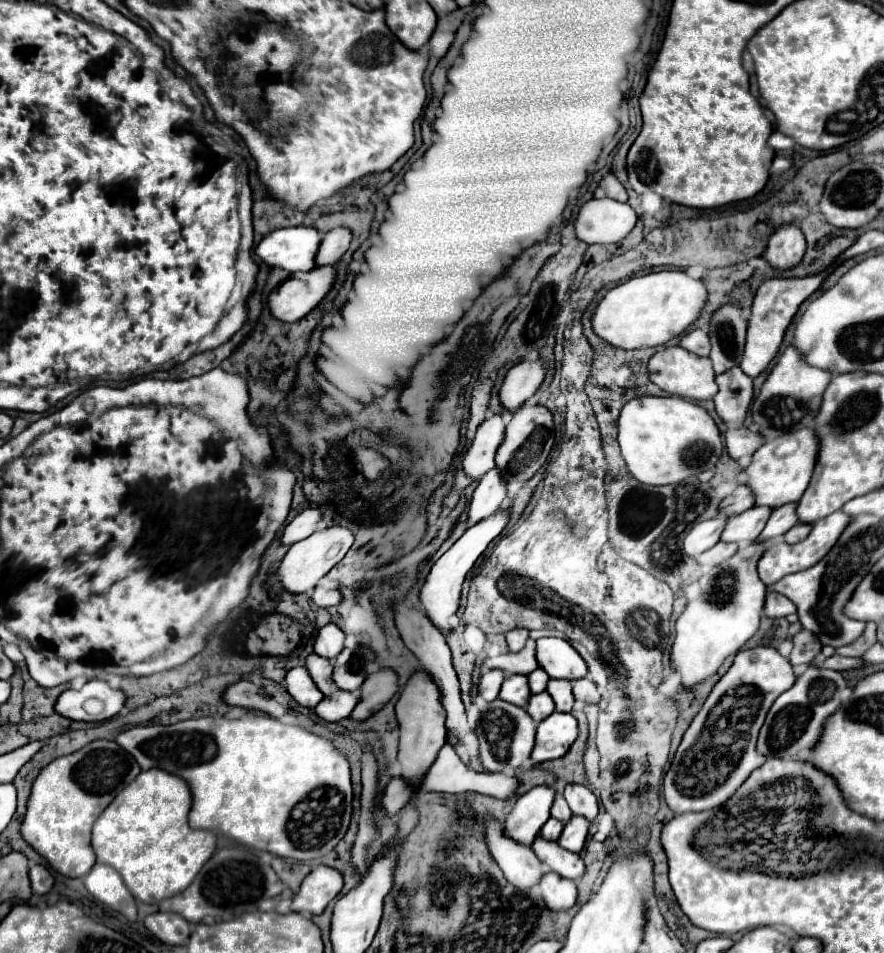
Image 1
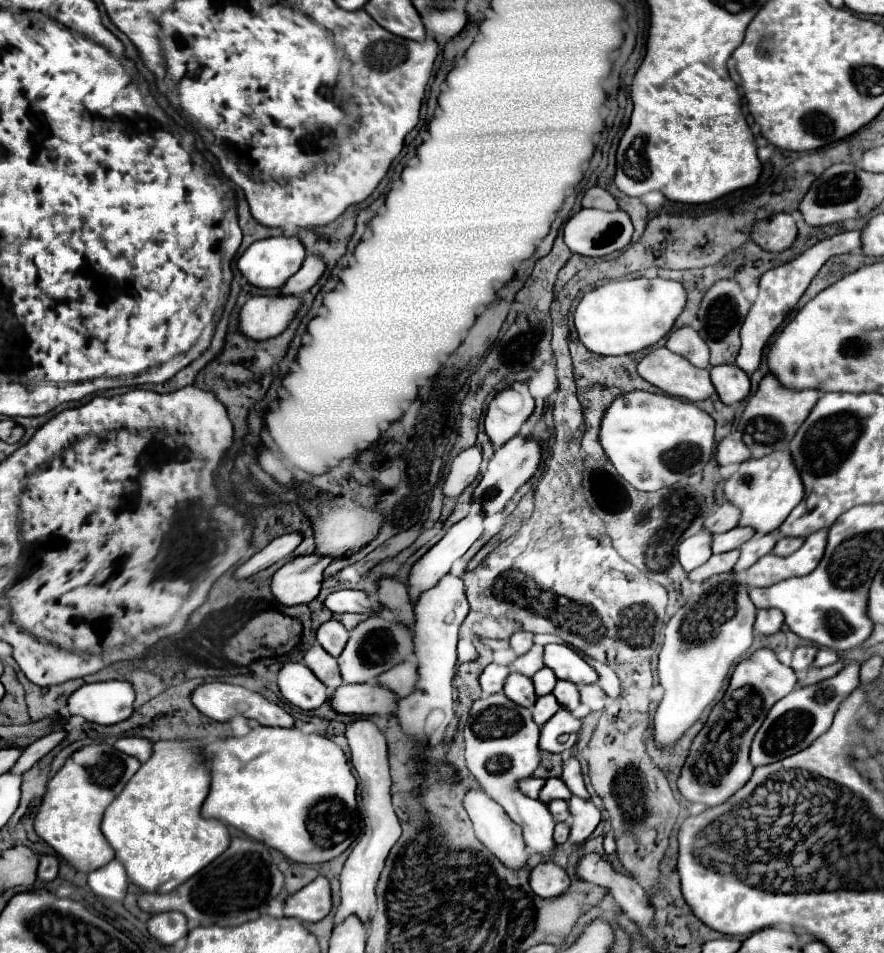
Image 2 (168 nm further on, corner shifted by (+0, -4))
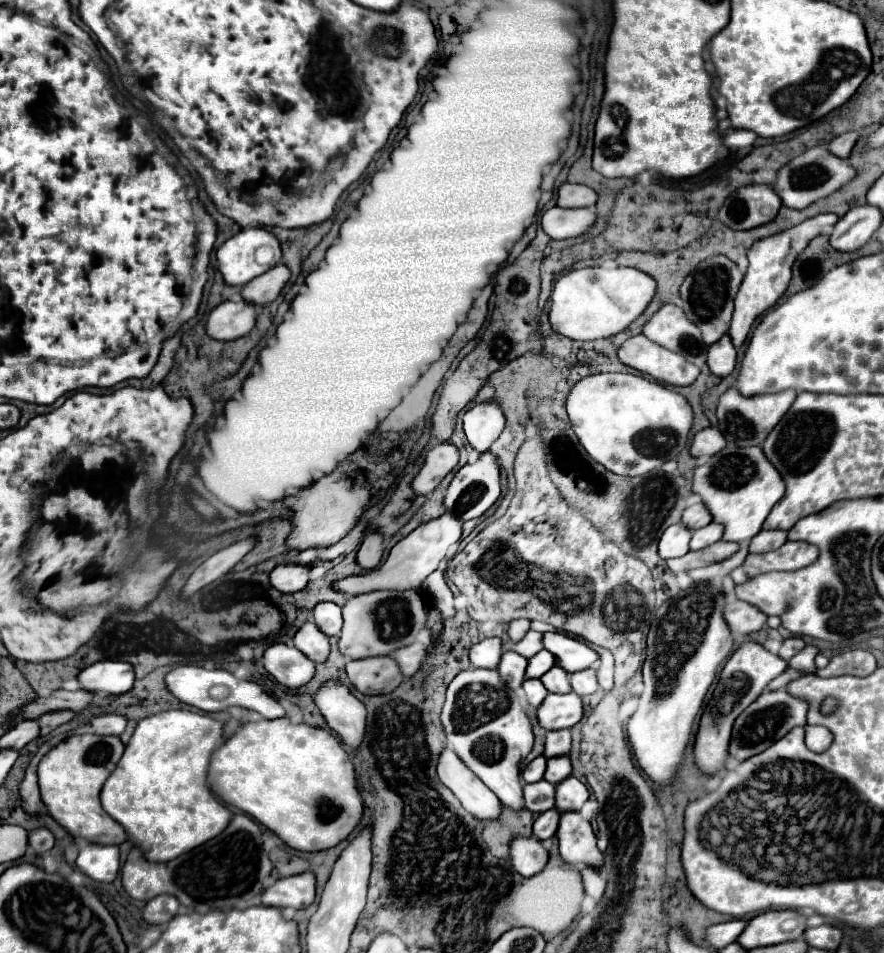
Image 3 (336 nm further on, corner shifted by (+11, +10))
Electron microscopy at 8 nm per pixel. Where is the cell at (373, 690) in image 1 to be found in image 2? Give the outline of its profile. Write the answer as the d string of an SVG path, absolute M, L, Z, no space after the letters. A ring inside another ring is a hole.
M412 662L398 664L396 668L390 668L388 672L378 676L378 684L392 690L398 700L414 690L416 680L418 680L418 672L416 672L416 664Z

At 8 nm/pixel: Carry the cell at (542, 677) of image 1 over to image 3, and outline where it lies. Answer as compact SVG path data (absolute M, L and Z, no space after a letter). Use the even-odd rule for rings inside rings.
M541 650L537 656L533 656L529 660L527 666L527 678L541 678L547 670L551 670L555 666L555 656L547 650Z

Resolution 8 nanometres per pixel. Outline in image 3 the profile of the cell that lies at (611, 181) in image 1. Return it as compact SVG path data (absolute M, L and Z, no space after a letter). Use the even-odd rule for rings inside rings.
M565 182L557 190L557 206L561 208L589 208L597 200L597 192L583 184L569 184Z

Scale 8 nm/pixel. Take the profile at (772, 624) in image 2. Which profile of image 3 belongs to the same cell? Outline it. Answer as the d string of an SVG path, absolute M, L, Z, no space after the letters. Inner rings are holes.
M737 598L725 604L725 622L735 634L751 634L765 626L767 616L759 612L755 606L749 606Z

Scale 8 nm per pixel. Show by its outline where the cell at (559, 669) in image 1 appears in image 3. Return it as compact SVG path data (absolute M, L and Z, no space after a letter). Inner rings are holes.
M565 632L543 634L543 644L545 644L545 650L549 650L555 656L557 664L571 674L589 668L599 658L597 652L591 650L585 642Z

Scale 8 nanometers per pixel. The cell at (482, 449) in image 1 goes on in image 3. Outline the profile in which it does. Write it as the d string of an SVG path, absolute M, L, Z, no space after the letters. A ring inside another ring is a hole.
M445 442L445 444L437 444L435 448L431 448L425 456L425 462L421 466L421 470L417 472L417 476L411 480L411 488L417 496L427 496L431 494L439 482L457 466L459 462L459 450Z

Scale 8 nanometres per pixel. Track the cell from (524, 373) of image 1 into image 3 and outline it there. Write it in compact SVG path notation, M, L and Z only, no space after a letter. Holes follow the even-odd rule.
M495 402L479 404L465 412L465 436L475 452L483 454L499 438L505 428L505 418L501 408Z

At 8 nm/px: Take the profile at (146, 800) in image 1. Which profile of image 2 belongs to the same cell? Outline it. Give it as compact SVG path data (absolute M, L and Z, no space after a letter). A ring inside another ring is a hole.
M188 740L156 742L150 760L140 766L102 818L102 834L114 850L114 858L124 864L130 882L148 894L168 894L176 890L218 858L230 842L228 830L220 820L206 820L200 816L200 806L210 788L210 774L200 756L196 756L198 748L194 744L196 742Z

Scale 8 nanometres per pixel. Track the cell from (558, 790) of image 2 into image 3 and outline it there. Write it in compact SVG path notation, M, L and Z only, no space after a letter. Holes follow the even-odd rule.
M565 754L563 758L549 758L547 760L547 772L545 772L545 780L551 784L557 784L559 780L565 780L571 774L571 760L569 754Z

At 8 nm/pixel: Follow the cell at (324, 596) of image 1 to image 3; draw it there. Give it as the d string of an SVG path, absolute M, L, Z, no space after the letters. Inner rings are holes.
M445 512L443 516L421 524L419 528L415 528L409 536L405 536L401 542L397 542L389 556L387 562L381 564L381 568L371 570L365 576L349 576L343 578L339 582L335 582L335 588L349 594L349 596L357 596L357 594L365 594L365 592L373 592L373 590L407 590L407 588L419 588L421 582L433 572L437 570L439 562L445 558L447 550L451 548L451 544L455 544L461 538L461 520L455 518L451 512Z

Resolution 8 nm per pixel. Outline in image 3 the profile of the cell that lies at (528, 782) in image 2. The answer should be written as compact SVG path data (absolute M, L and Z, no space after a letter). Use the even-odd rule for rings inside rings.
M537 756L533 762L527 764L527 768L521 772L521 776L523 776L525 782L539 782L539 780L543 780L545 768L547 768L547 758Z

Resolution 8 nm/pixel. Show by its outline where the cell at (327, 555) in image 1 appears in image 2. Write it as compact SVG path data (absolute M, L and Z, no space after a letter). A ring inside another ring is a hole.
M304 554L286 562L272 578L272 594L284 606L308 604L312 602L324 580L324 570L332 560L324 560L324 556Z

